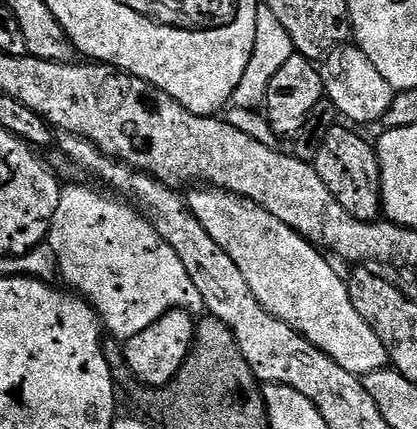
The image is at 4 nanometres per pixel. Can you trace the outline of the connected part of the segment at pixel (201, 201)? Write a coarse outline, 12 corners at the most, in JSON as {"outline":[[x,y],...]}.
{"outline":[[246,197],[188,209],[250,291],[340,365],[382,337],[327,256]]}

